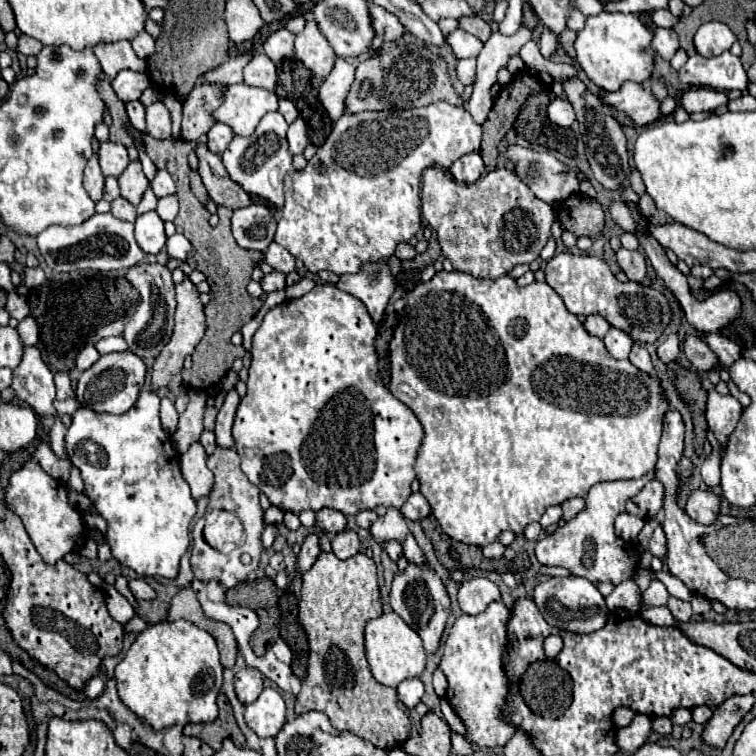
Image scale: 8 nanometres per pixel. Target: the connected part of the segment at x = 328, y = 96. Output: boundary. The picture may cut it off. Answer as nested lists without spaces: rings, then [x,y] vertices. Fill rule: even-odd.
[[[337,57],[331,73],[319,85],[319,99],[333,121],[345,113],[345,97],[351,89],[353,79],[355,79],[355,67],[345,59]]]

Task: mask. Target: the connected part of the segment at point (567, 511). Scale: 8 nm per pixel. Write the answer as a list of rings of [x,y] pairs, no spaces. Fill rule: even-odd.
[[[580,497],[569,499],[562,504],[563,519],[567,522],[574,518],[585,507],[585,500]]]

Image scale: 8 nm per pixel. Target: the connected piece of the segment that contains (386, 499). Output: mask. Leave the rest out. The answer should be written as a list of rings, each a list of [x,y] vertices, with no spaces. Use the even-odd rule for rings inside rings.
[[[329,283],[315,285],[307,295],[293,299],[293,301],[285,301],[285,303],[273,307],[265,315],[261,327],[257,329],[257,333],[253,337],[253,349],[251,349],[253,361],[249,367],[247,395],[239,403],[235,425],[233,425],[233,437],[235,437],[235,449],[241,455],[243,473],[247,475],[247,479],[253,485],[257,485],[261,489],[261,493],[265,493],[269,497],[269,501],[273,505],[277,505],[285,511],[295,511],[295,513],[301,513],[303,509],[319,511],[323,507],[331,507],[345,515],[351,515],[351,513],[355,515],[363,509],[375,509],[377,505],[399,509],[411,495],[411,483],[415,479],[413,465],[417,459],[417,449],[423,441],[423,427],[417,421],[415,413],[405,403],[399,403],[399,399],[395,399],[391,395],[391,391],[381,383],[379,367],[377,367],[375,335],[377,335],[375,323],[367,315],[367,309],[363,307],[363,303],[359,299],[355,299],[353,295],[349,295]]]

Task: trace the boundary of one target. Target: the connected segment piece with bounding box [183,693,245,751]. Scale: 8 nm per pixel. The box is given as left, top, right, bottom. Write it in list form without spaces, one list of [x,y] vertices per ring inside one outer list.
[[[219,693],[217,703],[219,703],[219,717],[215,721],[211,721],[211,723],[189,723],[189,725],[185,725],[183,733],[203,739],[215,751],[219,751],[219,747],[223,745],[223,739],[227,739],[227,737],[231,737],[237,747],[243,747],[245,737],[233,719],[233,711],[231,711],[231,705],[229,705],[225,693]]]

